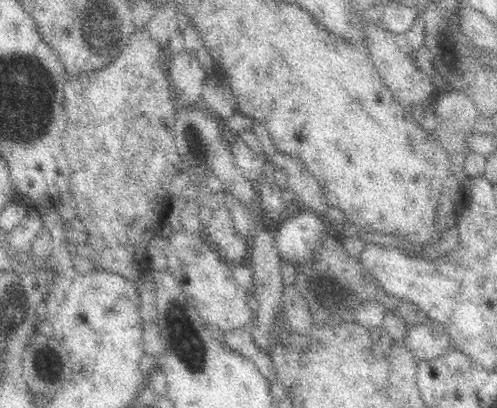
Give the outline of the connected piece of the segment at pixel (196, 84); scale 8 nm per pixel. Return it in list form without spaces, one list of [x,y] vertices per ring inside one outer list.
[[[186,50],[174,56],[169,78],[175,97],[186,105],[200,103],[204,84],[209,79],[196,52],[186,52]]]

